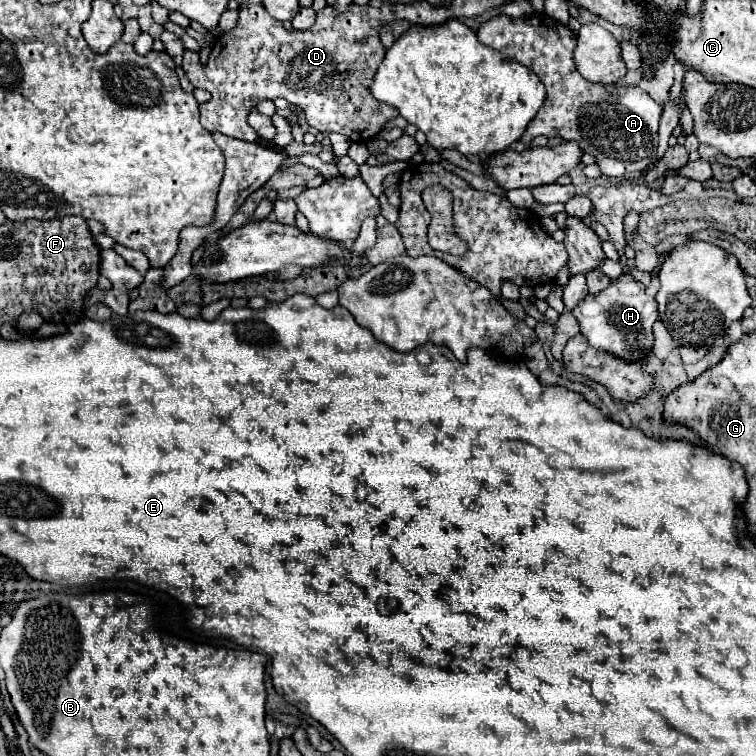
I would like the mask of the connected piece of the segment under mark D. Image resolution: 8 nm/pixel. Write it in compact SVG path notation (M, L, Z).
M250 2L240 4L238 28L232 28L230 32L222 34L216 40L216 46L212 48L206 66L200 64L198 52L190 52L190 50L184 52L182 68L188 80L194 84L194 88L204 88L212 94L210 102L200 104L200 124L210 132L218 130L230 138L256 142L258 136L246 122L252 108L260 100L286 98L288 102L300 106L306 112L308 124L316 130L338 132L350 138L352 142L366 144L374 140L380 134L380 130L388 124L388 120L398 116L396 108L378 102L370 92L370 82L374 80L378 64L382 62L386 52L380 42L380 28L384 24L386 22L380 8L350 4L348 10L338 14L330 6L326 6L316 14L314 26L310 30L300 32L300 30L286 30L282 22L270 18L268 12L264 10L264 4L250 4Z

